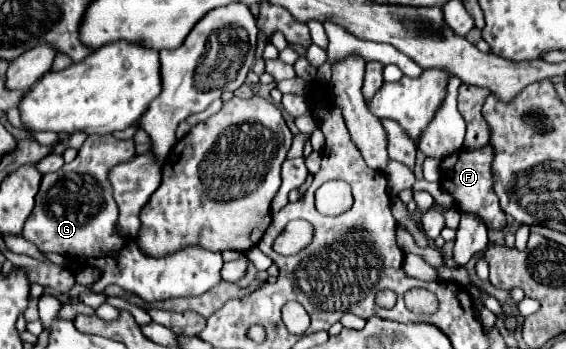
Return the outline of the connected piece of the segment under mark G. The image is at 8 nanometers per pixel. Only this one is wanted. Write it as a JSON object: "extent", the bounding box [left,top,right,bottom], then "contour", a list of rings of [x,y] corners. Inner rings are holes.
{"extent":[21,136,221,302],"contour":[[[87,136],[73,162],[43,176],[35,208],[23,226],[21,236],[33,242],[41,252],[57,252],[69,260],[79,260],[85,266],[101,270],[101,278],[89,286],[91,292],[119,286],[137,294],[145,302],[155,302],[179,296],[199,296],[213,288],[221,280],[221,252],[217,254],[199,246],[187,246],[155,260],[143,254],[133,238],[125,238],[117,232],[119,208],[115,206],[113,188],[107,178],[115,164],[135,156],[135,148],[127,140],[123,140],[121,148],[113,148],[113,142],[113,136]],[[85,174],[95,180],[85,180]]]}

